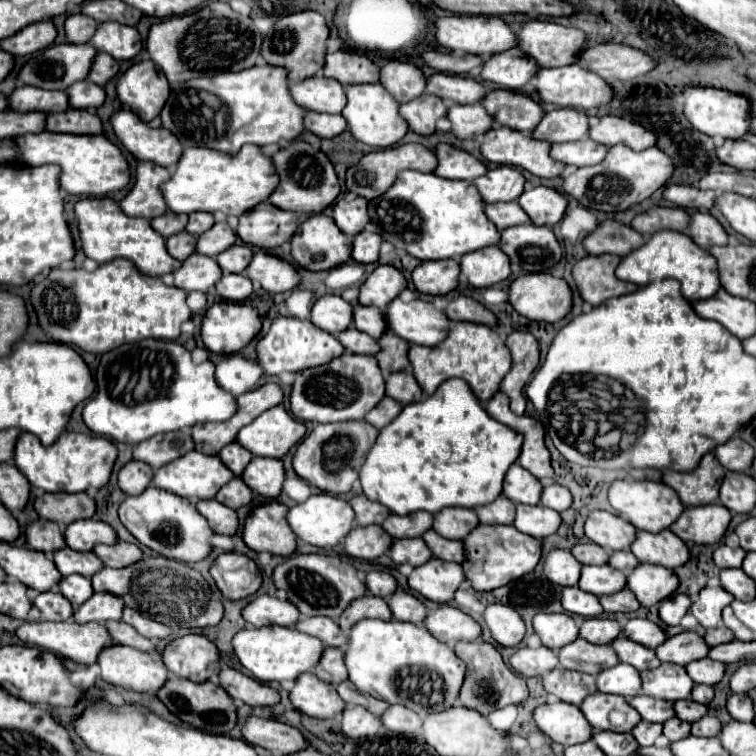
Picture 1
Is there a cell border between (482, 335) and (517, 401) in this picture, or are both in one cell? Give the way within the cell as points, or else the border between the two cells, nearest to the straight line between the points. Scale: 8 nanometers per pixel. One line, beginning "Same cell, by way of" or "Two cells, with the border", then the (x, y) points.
Two cells, with the border (499, 391), (500, 382), (510, 371), (512, 365), (512, 357), (504, 338)

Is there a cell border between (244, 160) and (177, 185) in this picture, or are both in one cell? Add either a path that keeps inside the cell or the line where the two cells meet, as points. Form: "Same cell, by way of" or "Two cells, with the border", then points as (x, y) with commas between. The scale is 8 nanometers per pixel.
Same cell, by way of (218, 175), (178, 186)

